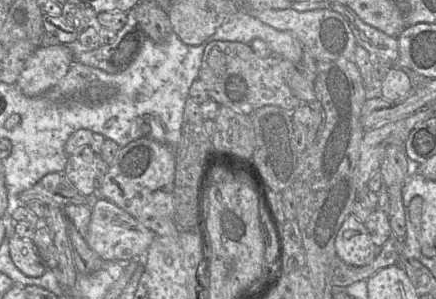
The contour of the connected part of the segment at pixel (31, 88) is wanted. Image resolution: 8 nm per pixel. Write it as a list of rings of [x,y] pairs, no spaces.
[[[41,46],[26,62],[16,85],[28,97],[35,97],[56,85],[74,62],[70,46]]]

